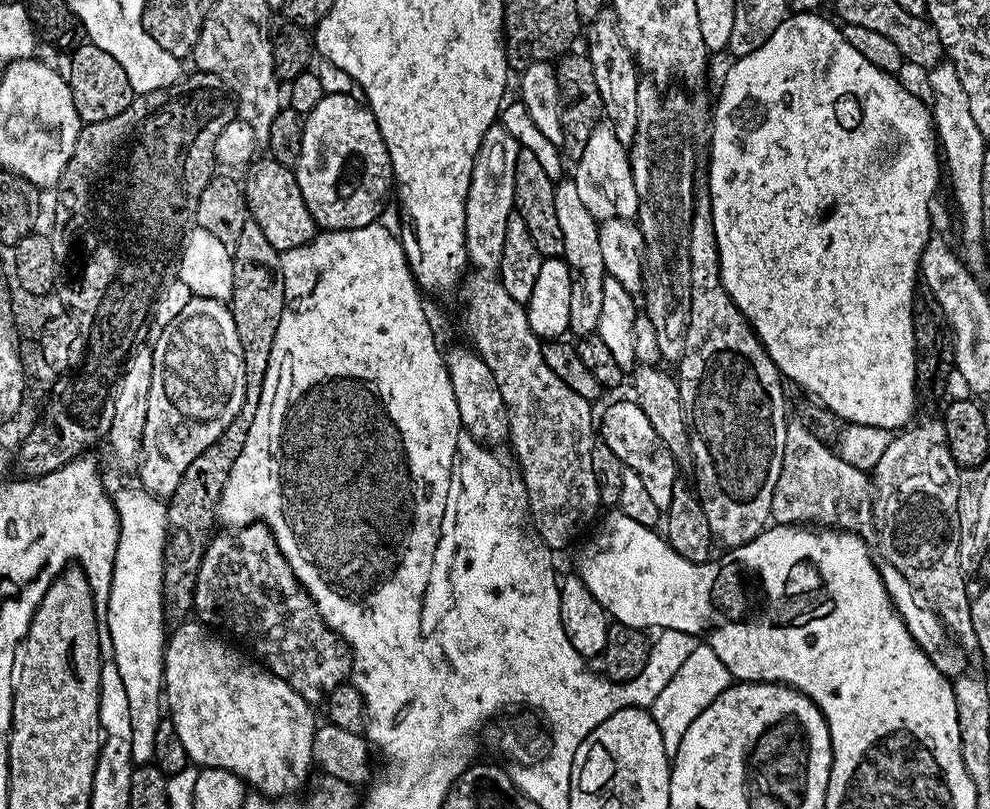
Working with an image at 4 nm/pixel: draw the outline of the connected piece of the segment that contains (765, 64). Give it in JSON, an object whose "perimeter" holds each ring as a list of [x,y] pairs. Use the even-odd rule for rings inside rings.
{"perimeter":[[[815,11],[796,12],[785,15],[784,21],[754,50],[754,54],[733,59],[732,65],[728,68],[728,73],[724,76],[724,85],[720,88],[720,97],[716,100],[716,113],[712,116],[712,149],[708,152],[708,188],[706,195],[712,203],[712,221],[714,222],[714,238],[718,242],[718,258],[720,259],[720,277],[724,283],[726,294],[738,306],[738,310],[747,318],[748,324],[755,332],[761,344],[768,352],[768,357],[776,364],[776,369],[780,372],[785,381],[797,384],[804,392],[809,392],[816,400],[821,400],[838,419],[844,420],[848,424],[861,424],[862,426],[874,426],[875,428],[886,428],[889,430],[900,430],[913,423],[912,415],[918,409],[918,397],[916,394],[916,347],[914,346],[914,322],[912,321],[912,303],[918,291],[918,277],[920,276],[920,259],[923,248],[926,246],[932,228],[932,212],[928,207],[932,204],[932,199],[936,196],[936,187],[940,184],[940,172],[942,176],[942,162],[940,159],[940,147],[935,130],[935,122],[930,115],[930,108],[924,104],[908,88],[903,88],[896,81],[897,77],[891,72],[878,70],[874,62],[866,62],[850,42],[846,42],[843,31],[839,27],[835,28],[828,20],[816,16]]]}

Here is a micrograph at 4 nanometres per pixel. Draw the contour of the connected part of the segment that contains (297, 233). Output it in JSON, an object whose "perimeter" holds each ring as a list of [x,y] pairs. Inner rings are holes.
{"perimeter":[[[271,158],[263,159],[242,180],[250,219],[256,223],[258,230],[262,230],[262,234],[266,234],[274,250],[285,252],[308,244],[317,235],[318,229],[310,210],[306,210],[306,202],[302,202],[302,190],[298,190],[295,171]]]}

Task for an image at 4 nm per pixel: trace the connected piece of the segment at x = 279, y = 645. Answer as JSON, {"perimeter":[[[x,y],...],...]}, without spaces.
{"perimeter":[[[257,522],[227,534],[229,536],[213,535],[209,539],[208,549],[204,551],[192,599],[195,615],[208,626],[221,624],[224,628],[232,627],[233,634],[241,640],[239,643],[245,649],[253,648],[248,650],[259,657],[268,671],[282,678],[298,694],[302,694],[304,700],[323,701],[326,694],[338,687],[350,672],[350,656],[342,647],[340,637],[324,623],[320,613],[316,611],[316,601],[301,588],[291,566],[278,550],[270,528],[263,522]]]}

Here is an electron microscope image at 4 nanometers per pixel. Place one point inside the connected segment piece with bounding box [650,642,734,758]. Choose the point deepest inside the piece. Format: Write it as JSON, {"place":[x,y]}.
{"place":[703,677]}

